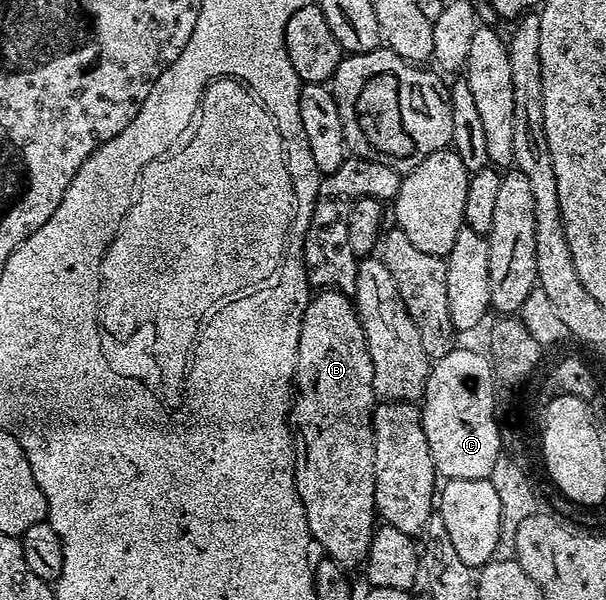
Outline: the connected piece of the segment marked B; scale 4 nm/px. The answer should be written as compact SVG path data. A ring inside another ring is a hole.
M325 289L316 292L310 303L305 307L305 315L301 319L301 339L297 343L297 363L295 364L295 379L289 424L291 439L295 442L295 482L297 495L301 495L301 503L305 507L305 519L309 523L312 542L324 549L330 560L344 567L362 566L367 559L369 545L377 528L375 512L375 436L373 435L373 415L377 398L373 387L373 359L369 359L369 347L365 339L363 324L359 322L359 314L355 312L354 300L348 294L337 289Z

